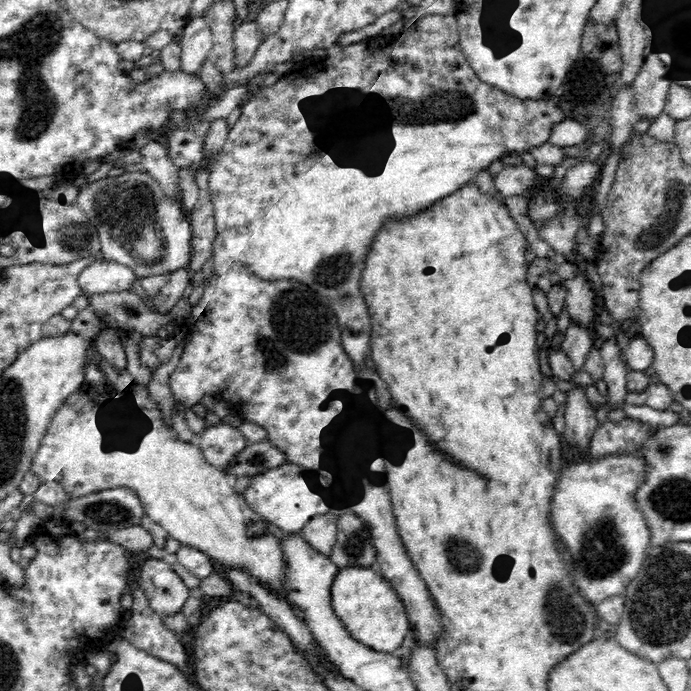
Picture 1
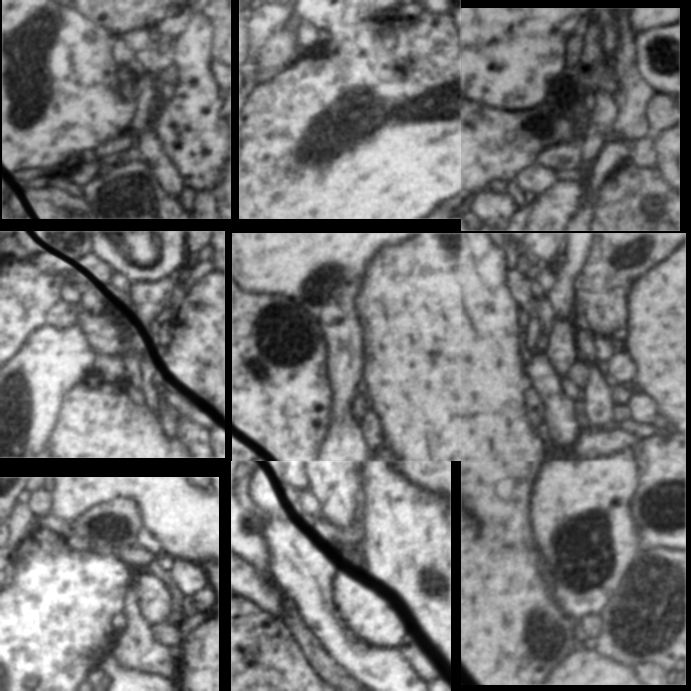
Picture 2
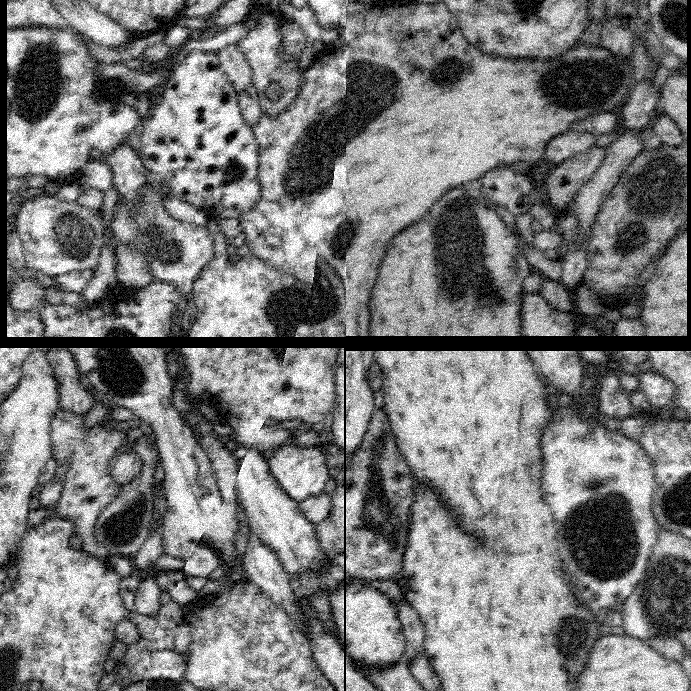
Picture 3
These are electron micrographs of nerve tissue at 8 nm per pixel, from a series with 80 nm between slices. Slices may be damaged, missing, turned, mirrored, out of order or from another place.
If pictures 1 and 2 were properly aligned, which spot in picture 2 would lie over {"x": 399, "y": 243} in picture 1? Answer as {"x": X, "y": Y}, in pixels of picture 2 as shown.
{"x": 389, "y": 257}

